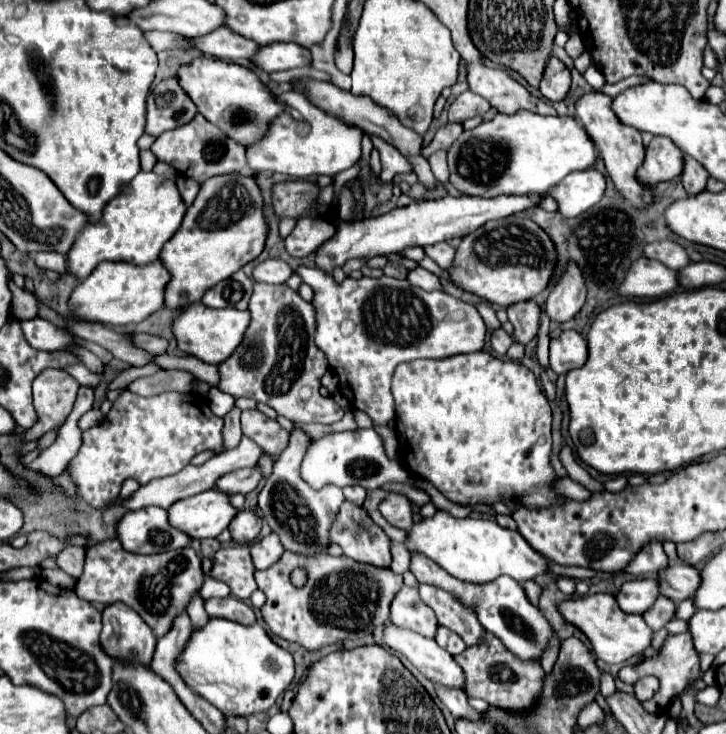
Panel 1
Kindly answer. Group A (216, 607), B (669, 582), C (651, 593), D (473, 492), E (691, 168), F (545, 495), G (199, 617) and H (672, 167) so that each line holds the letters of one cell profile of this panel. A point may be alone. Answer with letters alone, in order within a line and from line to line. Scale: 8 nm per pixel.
A
B
C
D F
E
G
H

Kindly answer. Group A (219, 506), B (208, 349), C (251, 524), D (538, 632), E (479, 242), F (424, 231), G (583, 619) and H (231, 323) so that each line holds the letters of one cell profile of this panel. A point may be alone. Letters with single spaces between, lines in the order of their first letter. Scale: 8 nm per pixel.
A
B H
C
D
E
F
G

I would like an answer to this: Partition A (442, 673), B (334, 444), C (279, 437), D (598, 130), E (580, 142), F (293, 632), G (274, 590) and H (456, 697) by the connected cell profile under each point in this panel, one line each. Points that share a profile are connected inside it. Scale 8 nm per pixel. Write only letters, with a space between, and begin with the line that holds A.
A
B
C
D
E
F G
H

